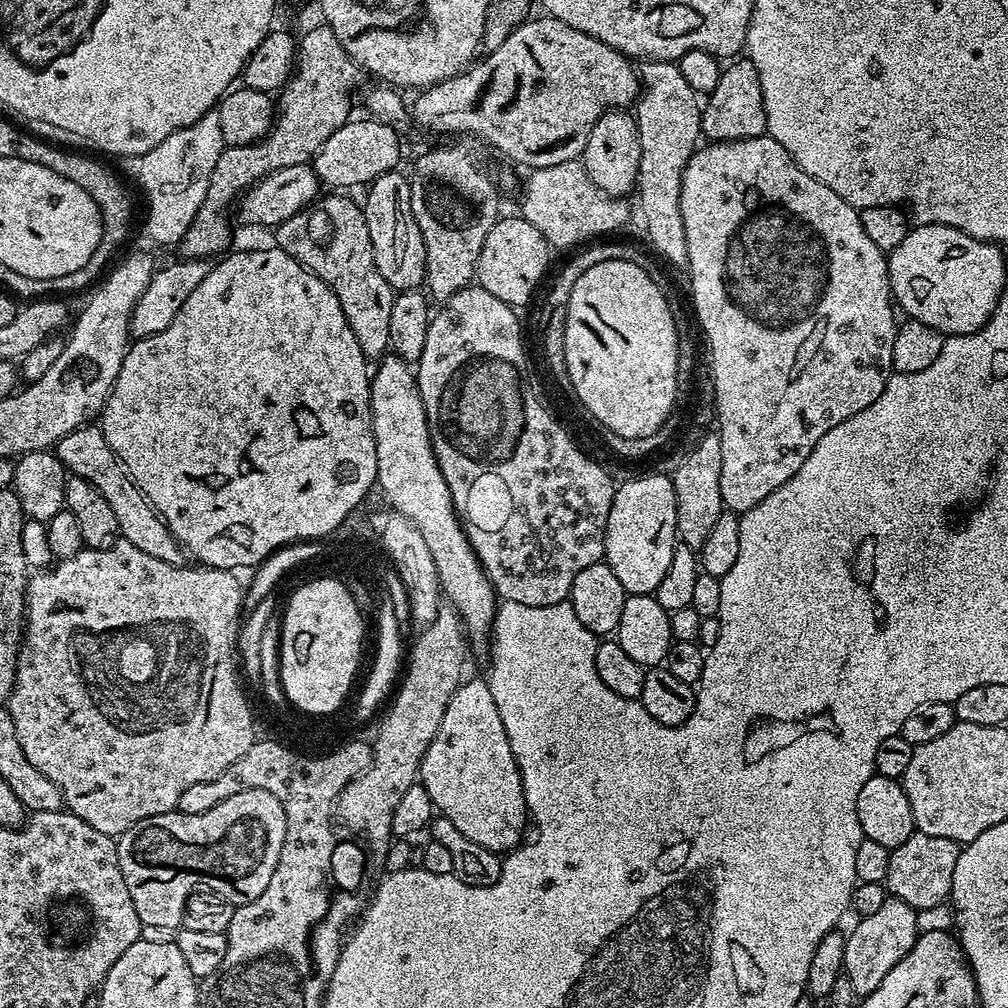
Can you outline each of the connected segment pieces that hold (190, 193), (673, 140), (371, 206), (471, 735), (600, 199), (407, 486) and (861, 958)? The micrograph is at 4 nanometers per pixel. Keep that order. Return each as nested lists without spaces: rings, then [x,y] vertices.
[[[213,110],[198,118],[198,122],[179,128],[174,134],[162,138],[162,142],[158,142],[154,150],[135,157],[136,180],[144,187],[144,196],[148,199],[148,236],[154,243],[179,245],[180,239],[186,234],[186,230],[194,222],[202,206],[202,198],[206,198],[206,190],[210,186],[210,174],[214,174],[218,154],[222,154],[225,147],[220,114],[219,111]]]
[[[650,60],[641,63],[638,71],[642,91],[634,105],[634,115],[640,139],[640,173],[636,179],[640,212],[652,243],[651,251],[665,261],[684,266],[688,263],[688,251],[686,226],[682,226],[682,174],[702,140],[702,96],[682,78],[679,63]]]
[[[400,170],[387,172],[367,185],[366,192],[368,197],[362,200],[362,207],[366,226],[370,230],[370,246],[374,250],[378,274],[382,274],[382,278],[386,278],[388,285],[397,293],[419,289],[428,274],[426,246],[410,206],[412,185],[409,177],[404,177]]]
[[[465,679],[460,687],[457,688],[456,693],[452,695],[450,702],[446,706],[446,714],[442,714],[442,726],[438,726],[438,734],[434,734],[434,738],[422,758],[418,780],[419,783],[424,785],[427,793],[430,794],[433,809],[435,809],[439,815],[450,818],[450,822],[454,822],[454,826],[458,826],[458,830],[462,830],[462,834],[466,834],[466,838],[470,838],[470,842],[478,842],[478,846],[482,846],[486,850],[497,854],[507,854],[511,852],[513,848],[520,847],[522,841],[525,839],[524,827],[526,827],[527,824],[529,827],[530,824],[528,803],[524,797],[520,767],[516,765],[514,750],[510,750],[510,738],[506,738],[506,726],[502,726],[502,714],[498,714],[498,706],[494,706],[494,698],[490,694],[490,686],[488,685],[487,679]]]
[[[579,159],[562,162],[558,166],[533,168],[527,175],[524,197],[521,198],[518,208],[519,215],[530,222],[530,226],[538,229],[553,247],[583,245],[593,238],[603,237],[600,236],[603,232],[612,232],[615,228],[622,227],[628,220],[629,201],[613,198],[598,190]]]
[[[395,354],[385,355],[371,373],[370,395],[372,433],[376,443],[376,484],[396,507],[393,509],[418,526],[426,546],[430,546],[434,566],[438,566],[440,591],[447,603],[459,612],[467,639],[473,645],[487,645],[492,625],[496,623],[498,597],[488,581],[488,573],[476,557],[475,548],[468,541],[461,517],[456,515],[450,486],[446,486],[442,478],[413,365]]]
[[[885,898],[882,906],[874,914],[859,917],[855,921],[857,924],[853,926],[852,933],[847,933],[846,936],[843,975],[850,978],[857,997],[863,998],[869,996],[874,990],[878,990],[878,986],[882,986],[882,978],[886,978],[886,974],[890,974],[890,970],[894,970],[894,966],[898,966],[898,962],[906,958],[906,954],[910,954],[918,935],[916,913],[917,909],[906,906],[906,902],[895,898]]]

